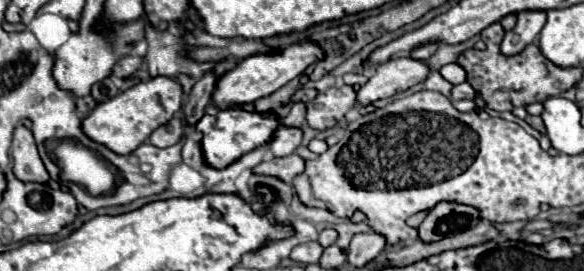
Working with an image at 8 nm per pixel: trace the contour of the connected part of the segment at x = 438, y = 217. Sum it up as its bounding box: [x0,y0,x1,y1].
[419,202,481,242]

